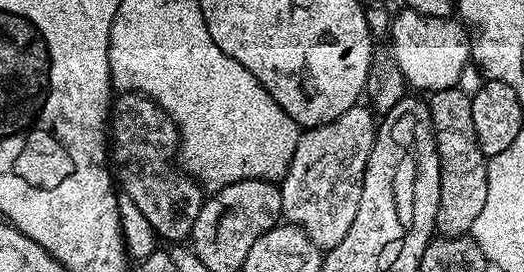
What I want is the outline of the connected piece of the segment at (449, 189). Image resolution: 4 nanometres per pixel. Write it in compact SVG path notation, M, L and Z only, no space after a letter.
M458 88L428 94L437 153L441 157L441 190L436 232L443 237L463 237L472 230L476 217L487 203L487 175L490 166L475 135L475 118L471 115L473 98Z

